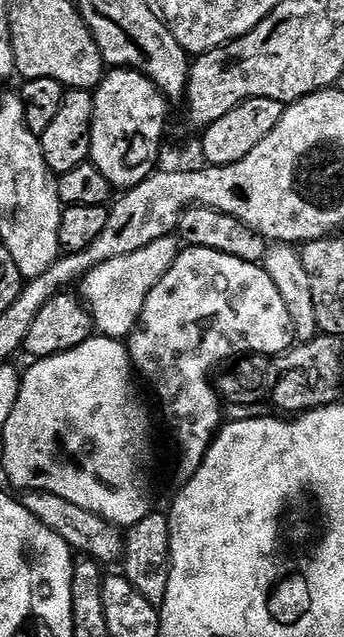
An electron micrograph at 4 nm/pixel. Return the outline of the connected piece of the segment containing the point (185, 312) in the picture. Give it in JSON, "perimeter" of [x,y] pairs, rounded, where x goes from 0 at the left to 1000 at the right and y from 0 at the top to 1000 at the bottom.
{"perimeter":[[[541,386],[517,399],[497,422],[474,429],[462,447],[439,454],[427,479],[416,479],[416,491],[375,526],[369,543],[395,587],[407,593],[413,589],[445,606],[445,614],[503,669],[503,683],[515,688],[517,705],[526,706],[515,739],[529,754],[552,752],[578,736],[578,730],[590,730],[602,705],[648,669],[648,628],[613,595],[608,601],[608,587],[619,576],[640,570],[663,571],[703,557],[814,560],[855,538],[846,491],[834,491],[834,479],[823,474],[811,454],[799,454],[799,441],[776,435],[759,413],[695,410],[695,403],[587,388]]]}

